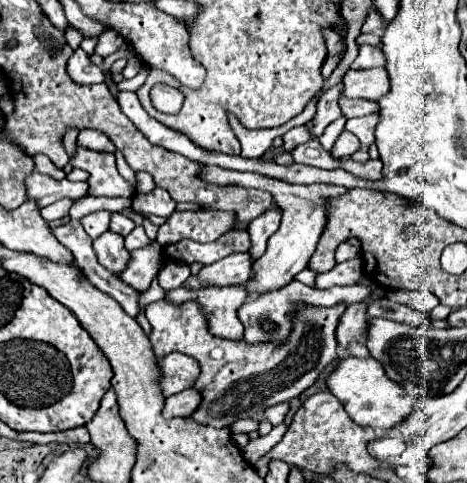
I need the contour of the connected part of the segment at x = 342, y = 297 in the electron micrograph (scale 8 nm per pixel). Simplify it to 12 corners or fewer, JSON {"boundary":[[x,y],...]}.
{"boundary":[[299,281],[239,309],[245,341],[281,343],[303,307],[347,307],[377,285],[317,289]]}

